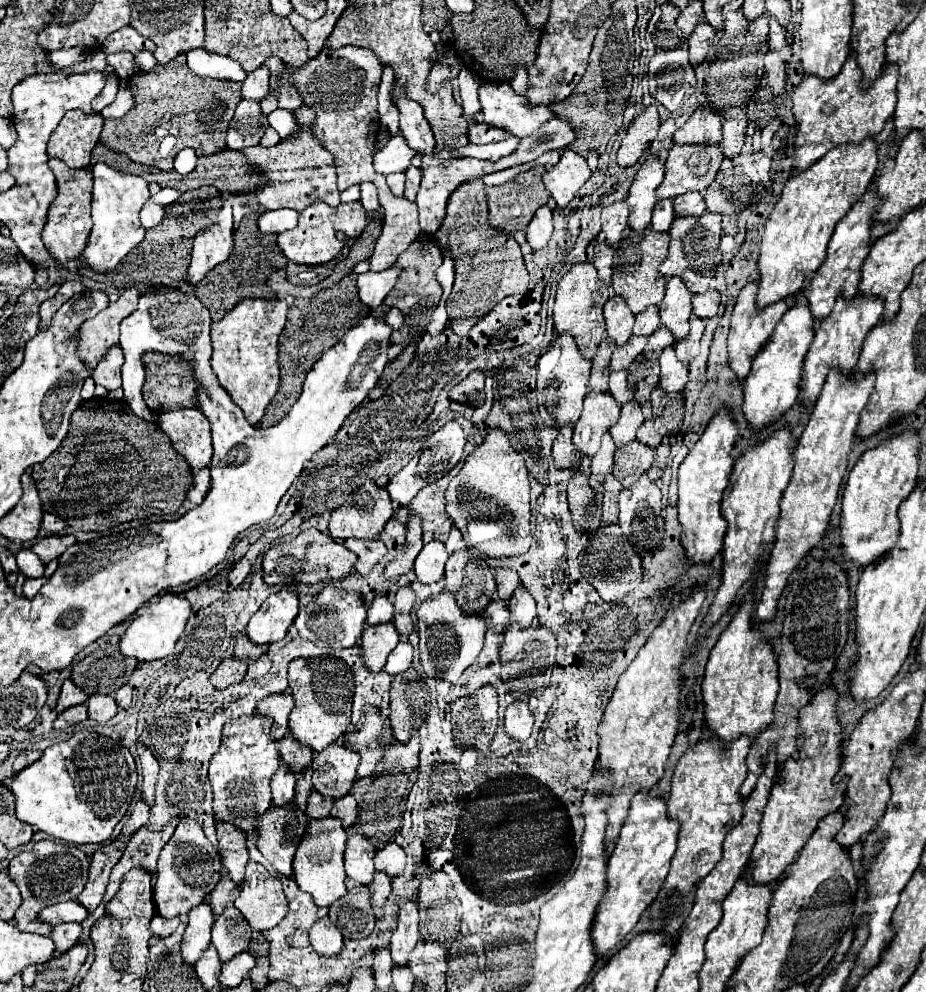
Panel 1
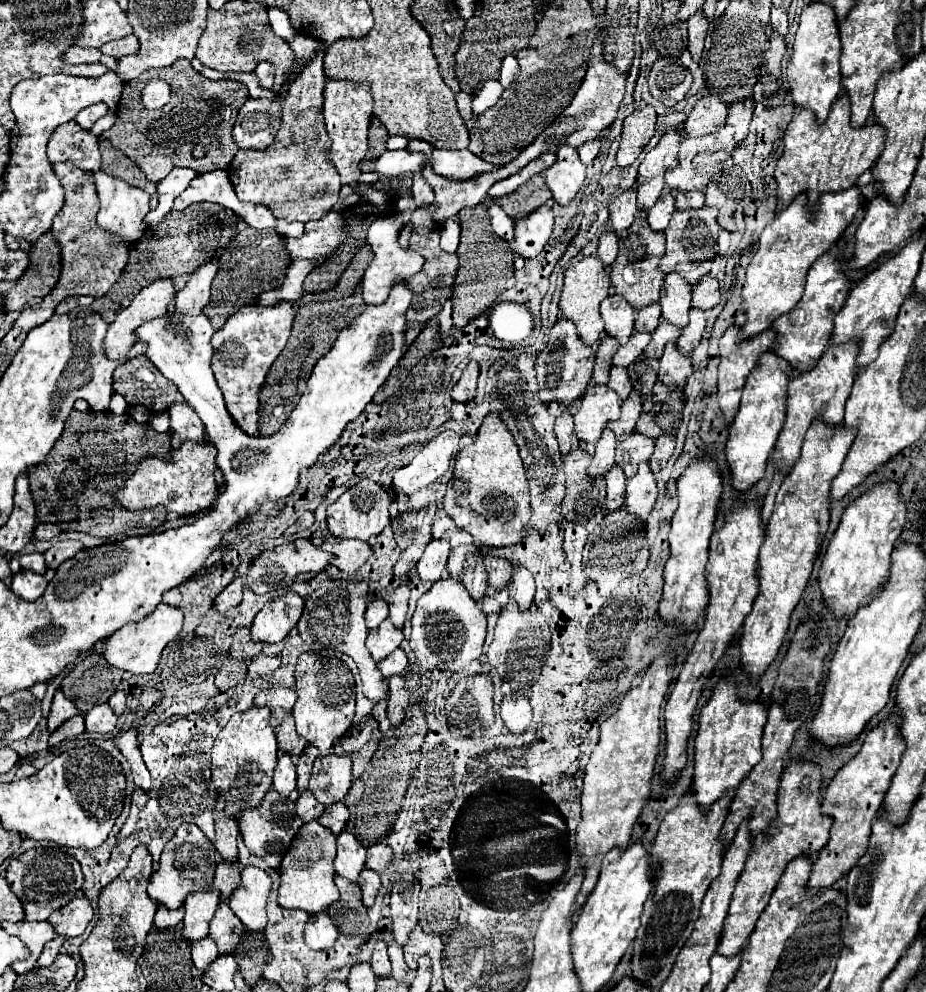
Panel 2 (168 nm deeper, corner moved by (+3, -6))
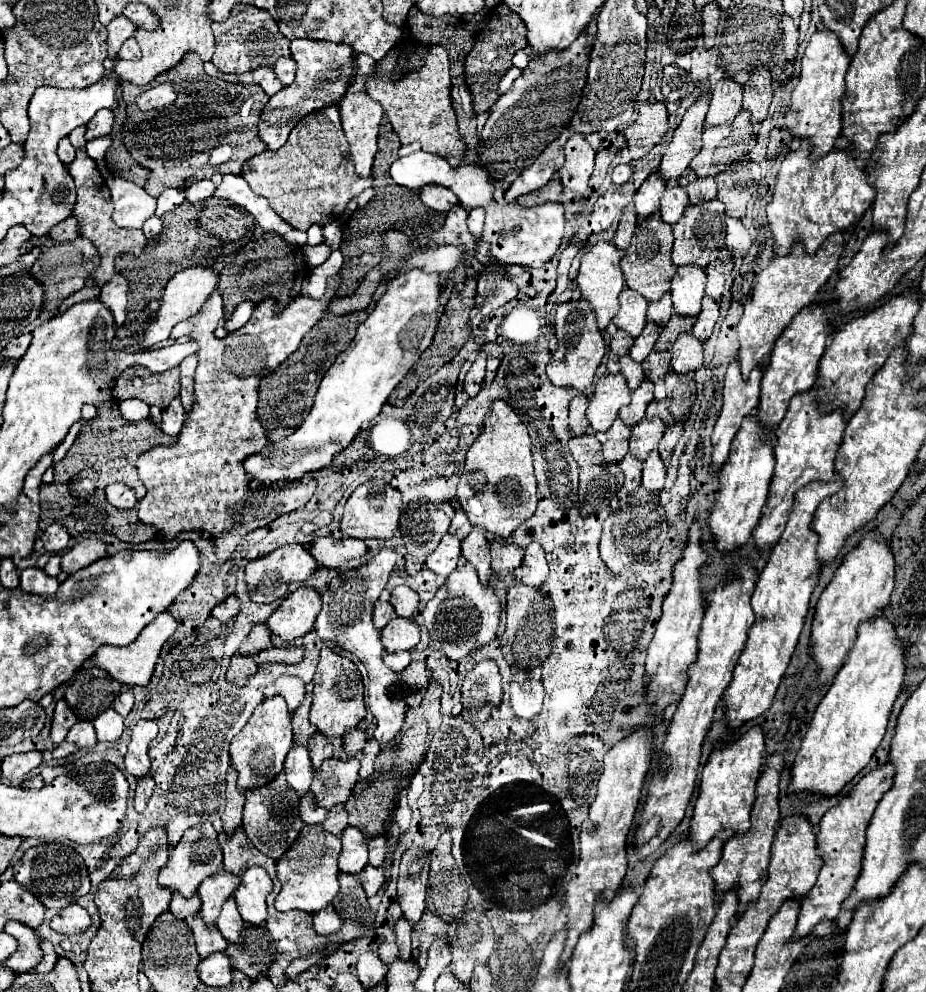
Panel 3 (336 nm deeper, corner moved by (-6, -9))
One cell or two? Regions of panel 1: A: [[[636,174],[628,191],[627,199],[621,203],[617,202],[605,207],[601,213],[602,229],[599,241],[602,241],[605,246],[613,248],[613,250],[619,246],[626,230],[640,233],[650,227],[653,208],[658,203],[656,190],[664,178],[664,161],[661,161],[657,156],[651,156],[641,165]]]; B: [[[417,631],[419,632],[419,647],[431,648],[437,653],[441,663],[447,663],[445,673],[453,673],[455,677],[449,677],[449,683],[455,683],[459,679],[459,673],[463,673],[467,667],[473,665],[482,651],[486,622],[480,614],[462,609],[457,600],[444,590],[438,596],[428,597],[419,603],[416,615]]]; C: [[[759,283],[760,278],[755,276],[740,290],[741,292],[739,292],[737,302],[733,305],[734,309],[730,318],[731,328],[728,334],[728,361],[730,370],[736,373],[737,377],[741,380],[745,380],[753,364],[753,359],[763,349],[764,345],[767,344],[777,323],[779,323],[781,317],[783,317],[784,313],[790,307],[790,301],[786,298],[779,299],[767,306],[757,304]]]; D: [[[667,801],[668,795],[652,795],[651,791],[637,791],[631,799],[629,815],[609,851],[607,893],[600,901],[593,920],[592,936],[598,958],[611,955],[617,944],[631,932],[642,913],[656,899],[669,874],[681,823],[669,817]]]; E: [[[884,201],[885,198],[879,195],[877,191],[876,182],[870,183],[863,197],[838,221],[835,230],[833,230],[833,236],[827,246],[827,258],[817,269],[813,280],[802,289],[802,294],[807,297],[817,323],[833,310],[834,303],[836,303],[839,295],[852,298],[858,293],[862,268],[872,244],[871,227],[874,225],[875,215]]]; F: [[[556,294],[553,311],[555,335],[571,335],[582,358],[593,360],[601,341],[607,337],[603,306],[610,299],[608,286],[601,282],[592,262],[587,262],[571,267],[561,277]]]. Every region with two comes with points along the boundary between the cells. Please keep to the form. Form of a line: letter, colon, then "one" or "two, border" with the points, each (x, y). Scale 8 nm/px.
A: two, border (626, 200), (628, 209), (626, 225), (628, 229)
B: one
C: one
D: one
E: one
F: one

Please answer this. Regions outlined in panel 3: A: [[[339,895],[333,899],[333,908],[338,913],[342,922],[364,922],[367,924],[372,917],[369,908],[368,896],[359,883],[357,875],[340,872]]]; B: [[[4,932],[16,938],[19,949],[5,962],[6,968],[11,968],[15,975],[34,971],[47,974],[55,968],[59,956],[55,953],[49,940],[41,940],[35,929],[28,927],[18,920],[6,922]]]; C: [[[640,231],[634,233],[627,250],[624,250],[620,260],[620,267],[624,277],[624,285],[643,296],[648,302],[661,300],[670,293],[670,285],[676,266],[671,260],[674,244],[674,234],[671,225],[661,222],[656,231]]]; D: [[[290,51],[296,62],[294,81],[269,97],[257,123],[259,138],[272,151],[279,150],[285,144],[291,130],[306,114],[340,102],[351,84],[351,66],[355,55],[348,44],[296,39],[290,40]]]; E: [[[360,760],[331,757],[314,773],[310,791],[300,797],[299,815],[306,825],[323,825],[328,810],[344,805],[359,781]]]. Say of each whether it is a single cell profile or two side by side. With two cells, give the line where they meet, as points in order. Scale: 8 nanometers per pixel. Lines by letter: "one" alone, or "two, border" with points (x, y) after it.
A: one
B: two, border (42, 941), (41, 949), (43, 955), (34, 966), (34, 970)
C: one
D: one
E: two, border (309, 791), (314, 796), (314, 801), (327, 811)

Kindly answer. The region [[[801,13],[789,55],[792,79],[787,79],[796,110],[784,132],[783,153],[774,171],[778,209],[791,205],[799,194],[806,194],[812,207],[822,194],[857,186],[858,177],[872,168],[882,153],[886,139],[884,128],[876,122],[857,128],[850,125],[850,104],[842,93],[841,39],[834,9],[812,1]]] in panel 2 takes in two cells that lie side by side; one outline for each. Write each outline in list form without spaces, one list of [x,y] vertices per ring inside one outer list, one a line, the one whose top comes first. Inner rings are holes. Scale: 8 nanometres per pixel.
[[[812,1],[801,12],[800,25],[796,30],[788,71],[792,71],[790,81],[791,97],[796,108],[806,108],[814,112],[818,122],[828,118],[832,104],[842,94],[840,54],[841,39],[834,9],[820,2]]]
[[[843,93],[832,104],[824,122],[818,122],[809,109],[796,108],[784,132],[783,153],[774,171],[778,209],[791,205],[799,194],[806,194],[808,206],[812,207],[822,194],[847,191],[857,186],[858,177],[873,167],[884,148],[885,130],[876,122],[854,128],[850,125],[850,117],[848,96]]]

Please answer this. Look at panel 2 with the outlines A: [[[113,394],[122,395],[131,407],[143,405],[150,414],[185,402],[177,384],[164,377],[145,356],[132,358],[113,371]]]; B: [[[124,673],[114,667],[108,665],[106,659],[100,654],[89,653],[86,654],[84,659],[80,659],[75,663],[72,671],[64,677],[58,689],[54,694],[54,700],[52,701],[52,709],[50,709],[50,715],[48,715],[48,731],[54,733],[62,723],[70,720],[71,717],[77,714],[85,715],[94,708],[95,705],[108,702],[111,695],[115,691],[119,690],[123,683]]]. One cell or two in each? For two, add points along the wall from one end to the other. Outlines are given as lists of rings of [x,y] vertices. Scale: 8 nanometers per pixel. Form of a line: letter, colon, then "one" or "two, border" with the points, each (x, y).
A: one
B: two, border (61, 689), (61, 692), (79, 713)

